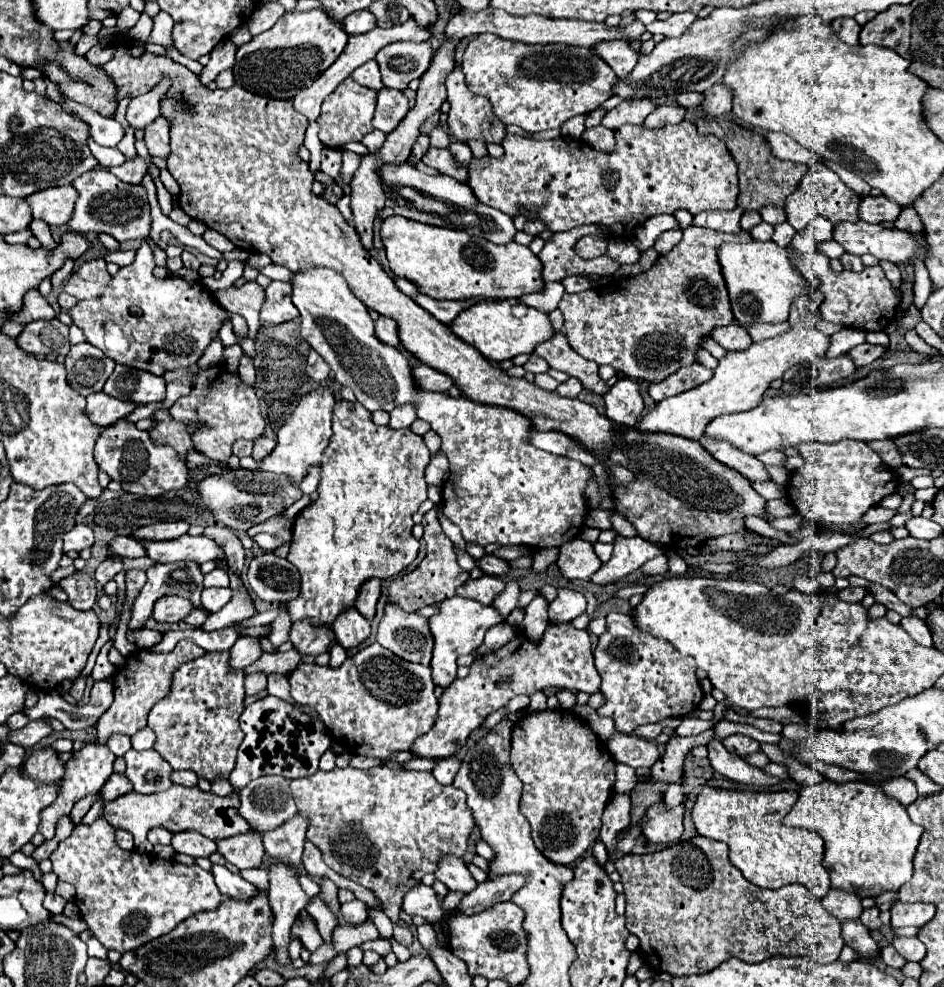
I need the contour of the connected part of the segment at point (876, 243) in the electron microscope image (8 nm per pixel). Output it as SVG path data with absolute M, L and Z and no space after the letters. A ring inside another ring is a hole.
M863 220L837 224L833 228L833 240L851 254L873 254L879 260L889 260L895 264L911 262L917 254L921 254L921 258L927 256L927 250L921 252L909 232L883 228L881 224L869 224Z

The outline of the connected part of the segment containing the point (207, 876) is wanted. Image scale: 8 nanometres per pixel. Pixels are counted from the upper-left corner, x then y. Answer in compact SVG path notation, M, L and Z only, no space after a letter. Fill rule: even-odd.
M97 818L93 824L77 824L73 834L51 854L53 872L59 880L77 888L75 902L81 918L107 950L125 954L171 932L179 922L197 912L215 910L221 904L223 896L211 872L135 850L125 852L115 844L113 832L103 818Z

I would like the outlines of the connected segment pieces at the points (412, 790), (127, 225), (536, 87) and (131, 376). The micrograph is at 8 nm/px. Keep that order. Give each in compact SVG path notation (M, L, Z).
M375 766L369 770L357 768L333 768L329 772L317 770L307 778L291 780L293 800L299 814L309 820L307 838L321 848L323 860L329 868L353 882L369 888L383 904L383 912L391 918L393 940L405 948L411 948L413 934L407 926L399 926L401 900L409 888L417 886L427 872L435 872L437 860L443 854L463 856L467 850L467 838L473 828L473 816L465 804L465 794L455 786L439 784L431 772L413 772L399 766Z
M95 168L91 172L85 172L73 182L73 188L77 190L77 202L71 220L67 222L71 232L89 234L89 232L105 232L113 236L119 242L125 242L129 238L143 240L151 230L151 216L149 216L149 202L147 192L143 186L133 186L117 180L107 168Z
M479 34L469 42L463 54L463 72L471 92L489 98L495 116L503 124L517 124L527 132L561 128L569 118L593 112L601 102L609 98L609 88L617 78L615 72L591 48L567 44L523 44L499 38L495 34Z
M117 364L115 372L105 382L103 392L117 400L145 406L151 402L165 400L165 380L163 380L163 376L153 376L145 370Z

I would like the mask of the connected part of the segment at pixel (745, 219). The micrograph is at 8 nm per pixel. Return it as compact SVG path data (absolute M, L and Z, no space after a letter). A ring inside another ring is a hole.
M745 212L741 216L741 230L751 230L753 226L757 226L761 222L761 214L759 212Z

